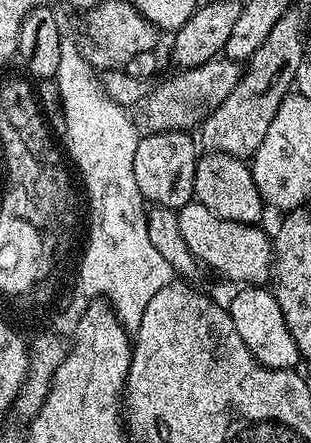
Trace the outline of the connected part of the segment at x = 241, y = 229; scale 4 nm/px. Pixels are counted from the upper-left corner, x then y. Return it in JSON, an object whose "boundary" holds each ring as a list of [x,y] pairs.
{"boundary":[[[197,202],[186,204],[177,213],[181,236],[200,265],[216,268],[221,275],[236,280],[239,286],[263,286],[272,279],[273,240],[262,232],[262,227],[217,218],[213,210],[205,210]]]}

